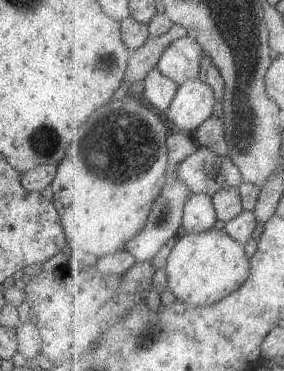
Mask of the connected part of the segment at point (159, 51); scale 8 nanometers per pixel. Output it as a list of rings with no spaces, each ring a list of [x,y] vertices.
[[[175,24],[174,28],[164,36],[151,36],[145,47],[134,51],[130,59],[130,68],[127,72],[127,81],[132,84],[139,79],[145,80],[146,77],[154,70],[160,67],[160,61],[163,54],[181,38],[187,37],[191,33],[188,27],[181,24]]]

